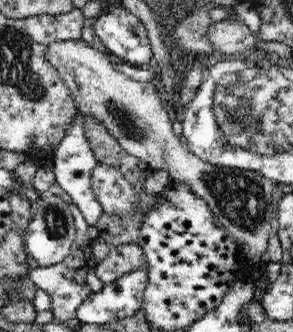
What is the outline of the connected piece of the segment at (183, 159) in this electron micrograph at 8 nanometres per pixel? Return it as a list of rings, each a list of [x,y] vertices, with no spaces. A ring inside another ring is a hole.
[[[83,39],[73,42],[56,41],[48,44],[46,57],[48,57],[50,64],[61,74],[67,87],[72,86],[72,90],[74,90],[74,86],[82,86],[82,88],[78,88],[78,92],[74,92],[74,94],[78,94],[78,98],[74,98],[74,101],[76,101],[79,112],[86,116],[92,116],[92,118],[101,122],[120,143],[124,151],[147,162],[154,172],[166,170],[174,182],[188,185],[190,191],[194,192],[196,197],[206,201],[210,211],[214,214],[214,219],[222,224],[226,233],[230,237],[234,237],[244,247],[242,258],[252,262],[253,266],[262,264],[272,237],[272,222],[276,221],[274,208],[272,208],[272,189],[275,185],[272,180],[262,177],[258,172],[228,168],[199,159],[182,143],[181,137],[172,131],[174,115],[160,99],[160,93],[156,91],[156,87],[152,83],[133,80],[118,71],[115,67],[114,58],[99,45],[89,45]],[[78,70],[82,70],[82,80],[80,82],[76,78]]]

